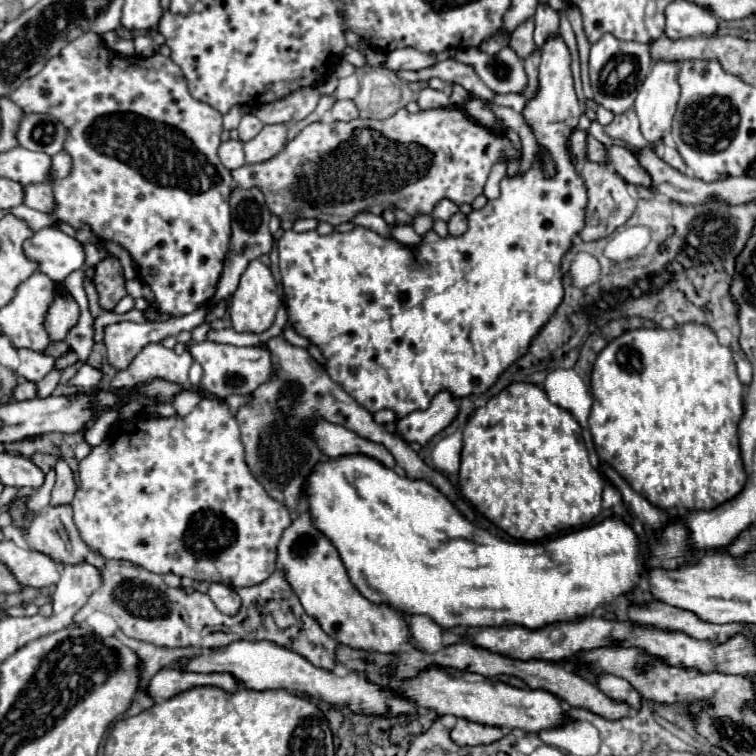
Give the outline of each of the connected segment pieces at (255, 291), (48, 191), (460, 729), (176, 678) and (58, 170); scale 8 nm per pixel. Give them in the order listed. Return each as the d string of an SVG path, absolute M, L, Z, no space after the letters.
M252 260L246 268L246 272L240 278L238 290L232 294L230 298L230 320L232 320L232 328L236 332L254 332L254 334L262 334L264 330L268 330L274 322L276 310L280 306L280 296L278 296L278 286L272 278L272 272L268 266L264 266L260 260Z
M44 182L44 184L30 184L24 188L24 204L34 208L34 210L40 210L40 212L54 212L56 208L56 200L54 200L54 190L52 190L52 184L50 182Z
M458 718L456 726L450 730L450 738L454 740L454 744L462 744L462 746L492 744L492 742L500 740L502 736L504 736L502 728L470 722L466 718Z
M162 668L150 680L148 692L154 700L168 700L196 686L218 686L226 692L234 692L238 690L238 680L234 680L234 676L226 676L226 672L200 674L200 672L182 672L182 668Z
M62 150L52 158L52 178L66 178L70 174L70 168L72 168L72 160L68 152Z

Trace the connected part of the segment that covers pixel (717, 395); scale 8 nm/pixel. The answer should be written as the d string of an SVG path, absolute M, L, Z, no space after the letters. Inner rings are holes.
M682 324L680 328L672 328L672 330L664 330L664 328L636 328L636 330L628 330L622 336L618 336L616 340L612 340L596 358L594 362L594 370L592 370L592 412L590 412L590 432L596 444L596 452L598 456L612 466L632 488L634 492L638 492L642 498L650 500L650 504L658 506L658 508L676 508L680 512L690 512L690 510L712 510L720 504L724 504L726 500L734 498L744 482L746 482L746 472L744 472L744 464L742 464L742 456L740 456L740 444L738 444L738 422L744 414L744 384L738 380L736 374L736 364L732 358L732 350L728 346L722 346L716 338L716 334L704 326L704 324Z

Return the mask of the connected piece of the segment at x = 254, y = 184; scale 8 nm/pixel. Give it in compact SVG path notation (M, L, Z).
M446 106L446 108L432 108L432 110L420 110L416 114L410 114L406 108L398 110L394 116L386 118L386 120L368 120L368 118L354 118L350 122L330 122L330 124L324 124L324 122L312 122L308 124L294 140L290 140L280 152L278 156L272 156L270 160L262 162L262 164L244 164L242 168L236 168L232 170L232 178L236 182L238 188L258 188L262 190L264 194L264 200L266 200L266 206L270 208L270 212L274 216L280 218L280 228L282 230L290 230L292 224L298 220L298 218L316 218L316 220L324 220L324 222L330 222L334 226L342 224L342 222L348 222L352 220L358 212L370 212L374 206L374 214L382 214L384 210L404 210L408 212L412 218L420 216L420 214L432 214L434 206L442 200L442 198L448 198L452 200L454 204L462 206L462 204L472 204L476 196L482 194L484 190L484 184L486 184L486 178L488 178L488 172L490 168L496 164L496 162L514 162L514 160L520 160L522 154L518 148L514 148L514 144L506 138L506 134L498 134L496 130L490 130L482 124L478 124L476 120L472 120L462 108L452 108L452 106Z

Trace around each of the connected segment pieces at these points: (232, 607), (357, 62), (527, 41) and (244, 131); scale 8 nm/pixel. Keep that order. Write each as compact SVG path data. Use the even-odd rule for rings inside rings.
M210 584L208 596L216 604L216 608L228 616L234 616L240 610L240 596L236 594L234 588L224 586L224 584Z
M346 46L346 48L344 48L342 58L344 58L344 60L348 60L350 64L354 64L354 66L364 66L364 64L366 64L366 60L364 60L362 52L358 52L358 50L356 50L356 48L352 48L352 46Z
M526 20L522 22L514 32L512 32L512 38L510 38L510 48L518 54L518 58L526 58L530 56L530 52L536 50L536 44L534 44L534 22L532 20Z
M246 114L246 116L240 120L240 126L238 126L240 140L242 140L242 142L252 140L252 138L262 130L262 126L264 126L264 124L262 124L254 114Z

